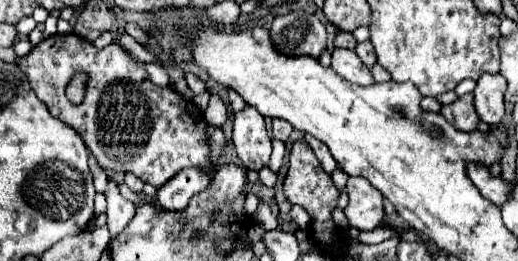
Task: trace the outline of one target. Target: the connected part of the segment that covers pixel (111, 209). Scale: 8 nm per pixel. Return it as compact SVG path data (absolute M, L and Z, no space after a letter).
M110 181L108 189L106 189L106 201L108 201L108 209L106 209L106 215L108 215L108 231L110 231L110 237L116 239L128 225L128 221L134 217L134 209L136 205L132 201L126 201L120 193L118 193L118 185L114 181Z

